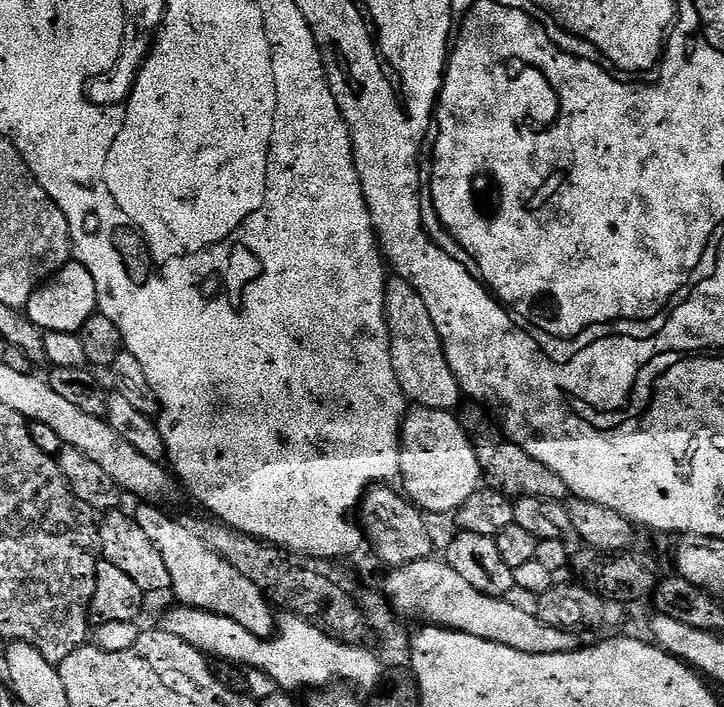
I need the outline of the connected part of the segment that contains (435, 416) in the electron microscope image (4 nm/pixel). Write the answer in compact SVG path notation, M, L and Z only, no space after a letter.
M419 406L409 407L405 411L400 425L399 479L404 480L403 495L425 514L454 514L462 502L470 498L470 494L480 491L482 477L474 446L452 412Z

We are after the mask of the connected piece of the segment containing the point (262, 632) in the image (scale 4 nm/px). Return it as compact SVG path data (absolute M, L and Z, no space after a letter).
M152 502L141 503L139 507L134 512L134 519L162 554L162 562L166 562L166 570L170 570L171 591L176 592L181 605L230 618L238 622L238 626L246 626L250 634L261 638L273 635L278 624L274 609L250 578L242 578L242 574L238 574L230 562L214 554L214 550L210 550L191 527L183 528L178 521L171 520L160 509L163 507Z

